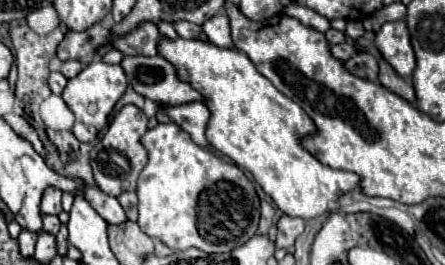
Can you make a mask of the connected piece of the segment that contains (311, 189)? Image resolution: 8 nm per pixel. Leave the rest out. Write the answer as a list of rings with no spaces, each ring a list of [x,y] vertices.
[[[162,37],[158,53],[176,67],[180,79],[192,83],[192,87],[206,97],[206,105],[212,113],[206,129],[210,145],[218,149],[222,155],[230,157],[238,167],[250,171],[254,181],[272,197],[272,201],[284,215],[300,217],[306,221],[314,219],[322,213],[328,213],[332,203],[338,201],[344,193],[350,193],[360,187],[362,181],[360,175],[326,167],[300,145],[302,139],[316,135],[318,131],[316,123],[304,113],[300,105],[296,105],[290,97],[280,93],[262,73],[258,73],[254,63],[244,53],[232,49],[220,49],[208,41],[180,39],[180,37],[174,43]]]

